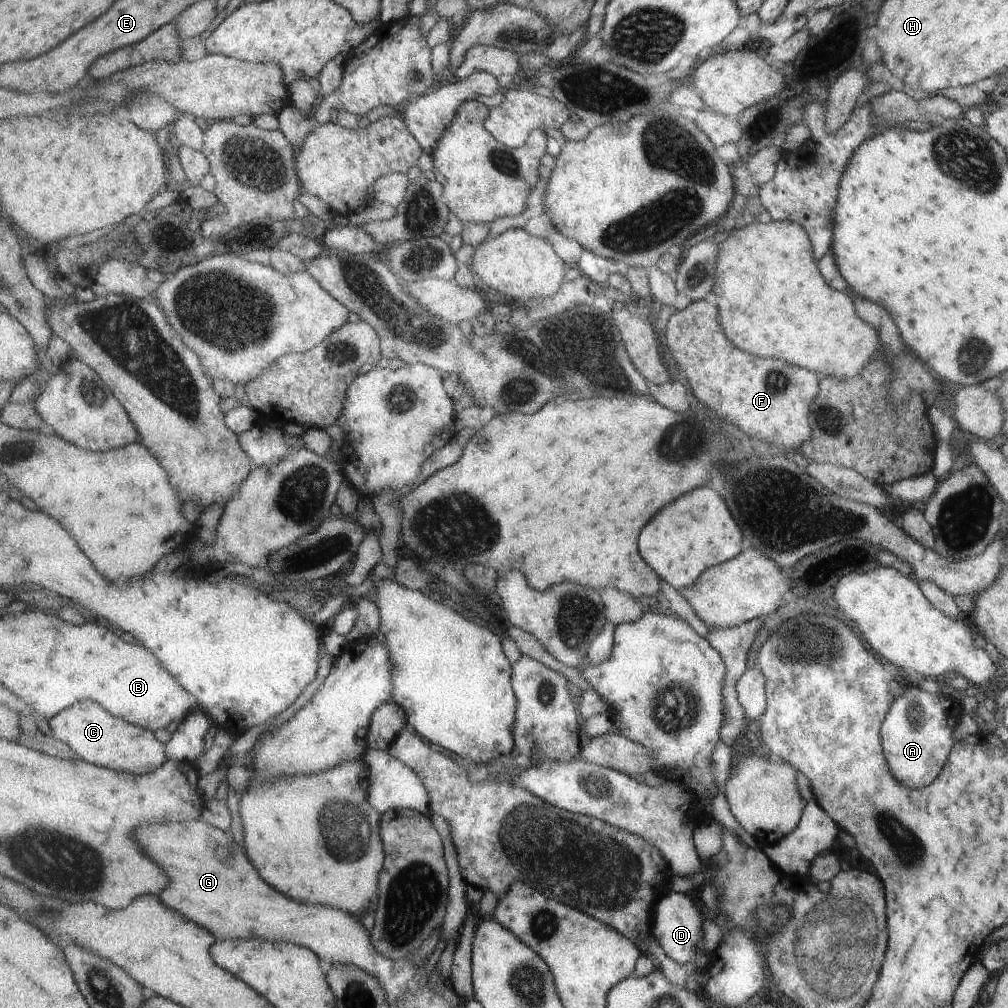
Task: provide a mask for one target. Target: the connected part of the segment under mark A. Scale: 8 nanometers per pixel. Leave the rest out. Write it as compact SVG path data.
M906 685L906 688L907 692L904 691L886 710L879 738L884 759L893 778L907 786L921 788L933 782L945 764L954 741L952 732L956 716L960 713L959 702L939 698L939 694L929 694L910 685Z

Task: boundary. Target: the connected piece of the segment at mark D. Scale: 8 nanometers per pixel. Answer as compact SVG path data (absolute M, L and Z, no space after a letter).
M668 890L654 904L651 934L663 947L663 950L679 964L695 961L699 971L705 970L709 955L704 953L702 940L702 922L706 915L702 914L695 902L687 896L687 892L678 893Z

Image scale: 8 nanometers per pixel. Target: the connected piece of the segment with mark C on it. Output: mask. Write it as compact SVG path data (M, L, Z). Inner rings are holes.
M91 700L77 702L73 708L48 720L48 724L52 734L67 743L79 758L97 766L125 770L131 774L151 774L157 772L170 759L166 752L166 744L155 736L153 730L115 718L101 704Z

